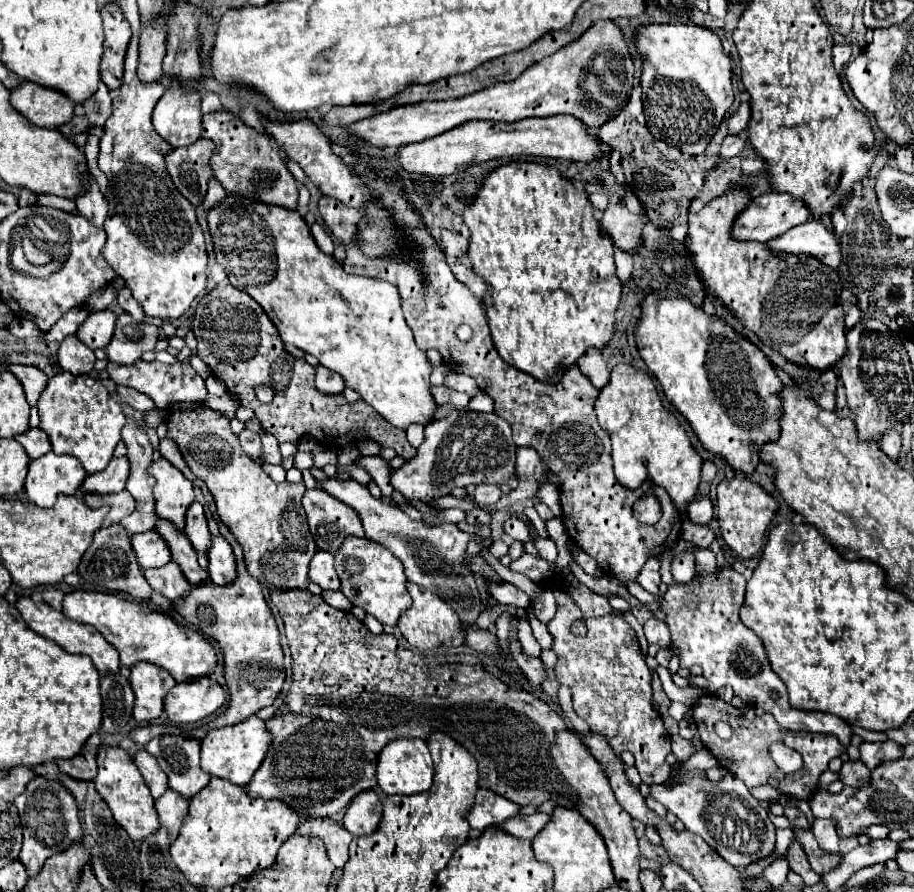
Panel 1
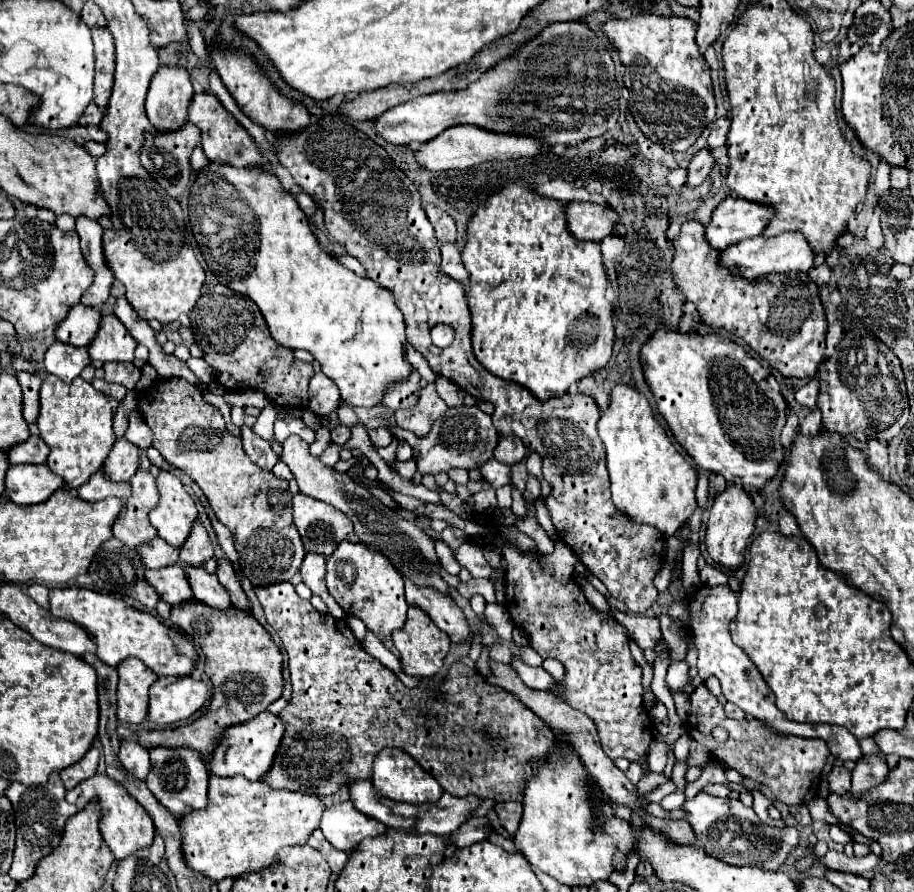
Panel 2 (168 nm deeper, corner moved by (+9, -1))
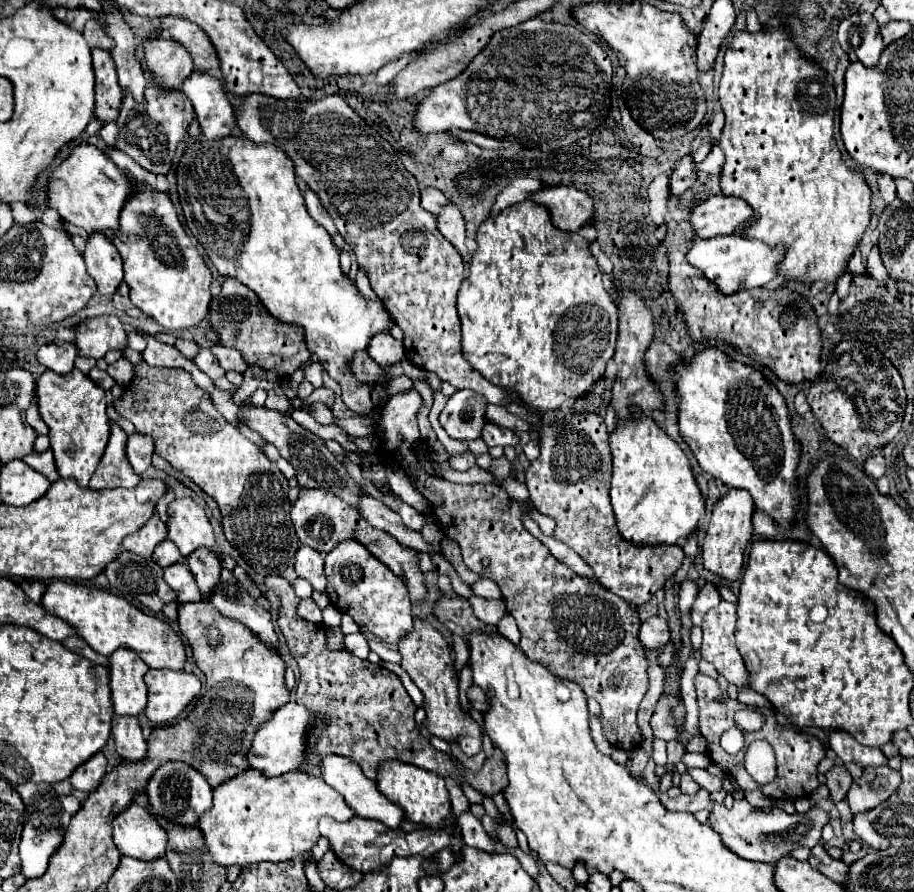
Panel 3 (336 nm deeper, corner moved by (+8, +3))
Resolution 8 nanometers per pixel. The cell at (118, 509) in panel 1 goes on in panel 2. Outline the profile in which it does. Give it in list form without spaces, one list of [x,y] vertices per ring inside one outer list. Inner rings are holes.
[[[99,470],[97,474],[93,474],[93,476],[89,478],[87,484],[83,484],[83,486],[77,488],[77,494],[79,494],[79,498],[83,498],[85,502],[99,502],[99,500],[103,500],[103,498],[107,498],[107,496],[115,496],[115,498],[127,502],[127,498],[131,496],[131,488],[129,488],[127,482],[119,482],[119,484],[117,484],[117,482],[107,480],[107,478],[103,476],[103,472]]]

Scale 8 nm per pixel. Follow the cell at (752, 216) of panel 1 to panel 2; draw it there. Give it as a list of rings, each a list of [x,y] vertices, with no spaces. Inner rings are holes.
[[[727,196],[713,212],[705,236],[713,248],[723,250],[723,246],[759,236],[767,228],[769,220],[771,206],[759,206],[759,202]]]

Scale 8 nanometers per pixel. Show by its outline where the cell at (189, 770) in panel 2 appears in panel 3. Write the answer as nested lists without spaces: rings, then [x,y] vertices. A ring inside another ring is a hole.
[[[168,762],[160,766],[154,776],[148,782],[148,800],[150,810],[154,816],[160,816],[168,822],[176,822],[180,826],[194,826],[206,810],[212,808],[212,788],[206,782],[206,778],[194,770],[192,766],[186,766],[184,762]]]

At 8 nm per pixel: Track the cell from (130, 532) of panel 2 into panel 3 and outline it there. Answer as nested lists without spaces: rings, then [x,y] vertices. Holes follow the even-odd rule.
[[[154,516],[152,520],[148,520],[138,532],[130,534],[124,538],[122,546],[124,550],[138,554],[142,558],[150,558],[154,548],[166,538],[166,526],[162,524],[162,520],[158,516]]]

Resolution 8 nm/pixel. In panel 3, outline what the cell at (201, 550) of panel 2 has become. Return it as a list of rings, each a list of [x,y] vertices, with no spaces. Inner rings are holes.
[[[200,548],[186,562],[190,566],[190,572],[196,578],[196,584],[200,588],[204,600],[208,600],[216,588],[216,582],[220,578],[220,570],[222,570],[218,556],[208,548]]]

